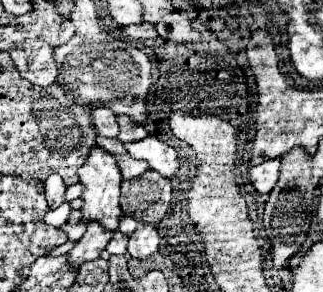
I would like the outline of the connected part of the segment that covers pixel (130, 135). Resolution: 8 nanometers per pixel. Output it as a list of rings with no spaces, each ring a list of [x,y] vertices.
[[[116,115],[118,125],[120,125],[120,135],[118,139],[122,143],[130,143],[130,141],[140,141],[142,137],[148,137],[148,131],[142,125],[136,125],[130,117],[126,115]]]

